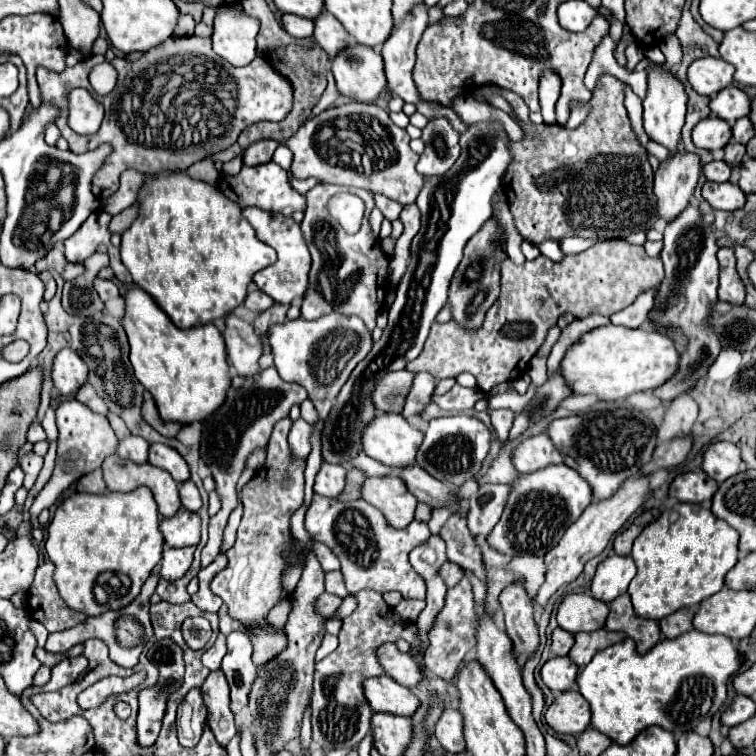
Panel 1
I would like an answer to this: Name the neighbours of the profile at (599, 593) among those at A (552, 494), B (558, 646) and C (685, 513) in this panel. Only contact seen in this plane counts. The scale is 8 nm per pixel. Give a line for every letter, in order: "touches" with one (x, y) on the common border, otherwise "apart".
A: apart
B: apart
C: touches (636, 571)

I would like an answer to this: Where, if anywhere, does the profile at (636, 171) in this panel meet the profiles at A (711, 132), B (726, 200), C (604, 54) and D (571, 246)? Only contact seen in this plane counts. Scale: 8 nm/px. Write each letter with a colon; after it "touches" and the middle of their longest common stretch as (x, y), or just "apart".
A: apart
B: apart
C: touches (601, 76)
D: touches (584, 238)

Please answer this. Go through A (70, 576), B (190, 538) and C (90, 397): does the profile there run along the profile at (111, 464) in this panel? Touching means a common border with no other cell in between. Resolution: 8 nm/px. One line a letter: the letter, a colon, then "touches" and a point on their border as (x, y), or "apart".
A: touches (137, 488)
B: touches (172, 515)
C: apart

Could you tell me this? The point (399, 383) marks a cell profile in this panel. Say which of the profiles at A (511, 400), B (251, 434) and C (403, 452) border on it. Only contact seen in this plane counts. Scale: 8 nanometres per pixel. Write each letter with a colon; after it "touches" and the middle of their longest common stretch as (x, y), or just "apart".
A: apart
B: apart
C: touches (388, 411)

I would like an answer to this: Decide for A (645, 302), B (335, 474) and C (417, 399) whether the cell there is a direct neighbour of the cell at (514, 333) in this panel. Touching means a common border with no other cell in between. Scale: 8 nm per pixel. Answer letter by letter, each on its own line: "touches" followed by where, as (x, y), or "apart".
A: touches (634, 301)
B: apart
C: touches (426, 372)

